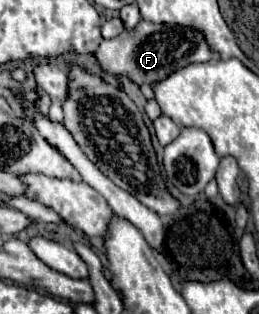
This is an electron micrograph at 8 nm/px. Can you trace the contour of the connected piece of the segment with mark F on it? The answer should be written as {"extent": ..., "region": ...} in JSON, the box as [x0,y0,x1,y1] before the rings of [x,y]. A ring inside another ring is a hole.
{"extent":[96,21,216,83],"region":[[[140,21],[134,29],[122,31],[122,35],[102,41],[98,51],[96,51],[98,63],[104,71],[112,75],[122,75],[128,73],[128,77],[136,83],[156,83],[166,79],[172,71],[186,67],[188,63],[206,63],[216,59],[214,51],[210,51],[210,45],[206,43],[202,31],[192,29],[192,27],[182,27],[182,25],[156,25],[150,21]]]}

